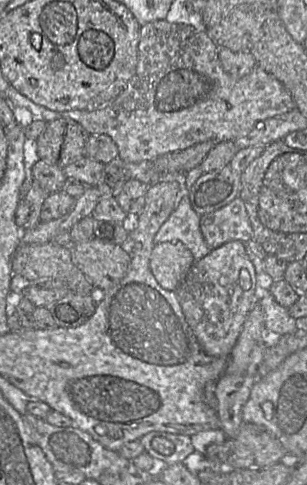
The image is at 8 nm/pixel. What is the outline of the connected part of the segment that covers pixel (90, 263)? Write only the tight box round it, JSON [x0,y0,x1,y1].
[69,238,131,291]

